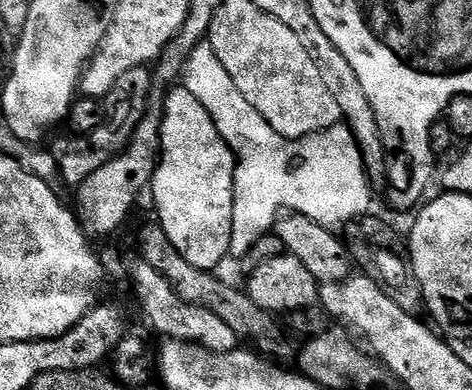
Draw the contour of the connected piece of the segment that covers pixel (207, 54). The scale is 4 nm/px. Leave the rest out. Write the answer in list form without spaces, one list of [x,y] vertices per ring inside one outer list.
[[[201,44],[189,56],[187,67],[183,69],[182,85],[187,87],[213,116],[213,124],[217,124],[217,132],[231,146],[235,154],[235,204],[243,208],[247,205],[247,246],[257,244],[261,236],[274,227],[281,211],[304,214],[309,220],[328,228],[339,228],[356,218],[362,218],[371,206],[372,183],[367,176],[367,169],[359,151],[353,132],[345,124],[323,130],[319,134],[310,134],[304,138],[283,138],[265,119],[237,92],[237,84],[233,84],[233,76],[225,72],[225,64],[217,60],[210,44]]]

